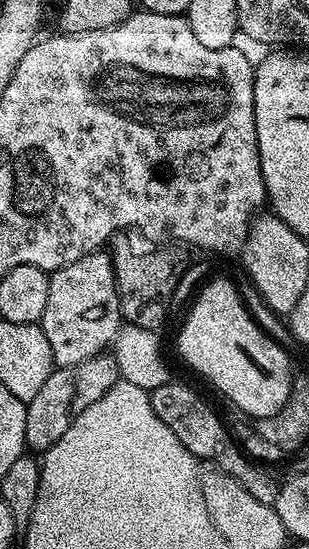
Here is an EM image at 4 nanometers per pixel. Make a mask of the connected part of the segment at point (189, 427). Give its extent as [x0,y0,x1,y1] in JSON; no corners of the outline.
[150,382,280,505]

